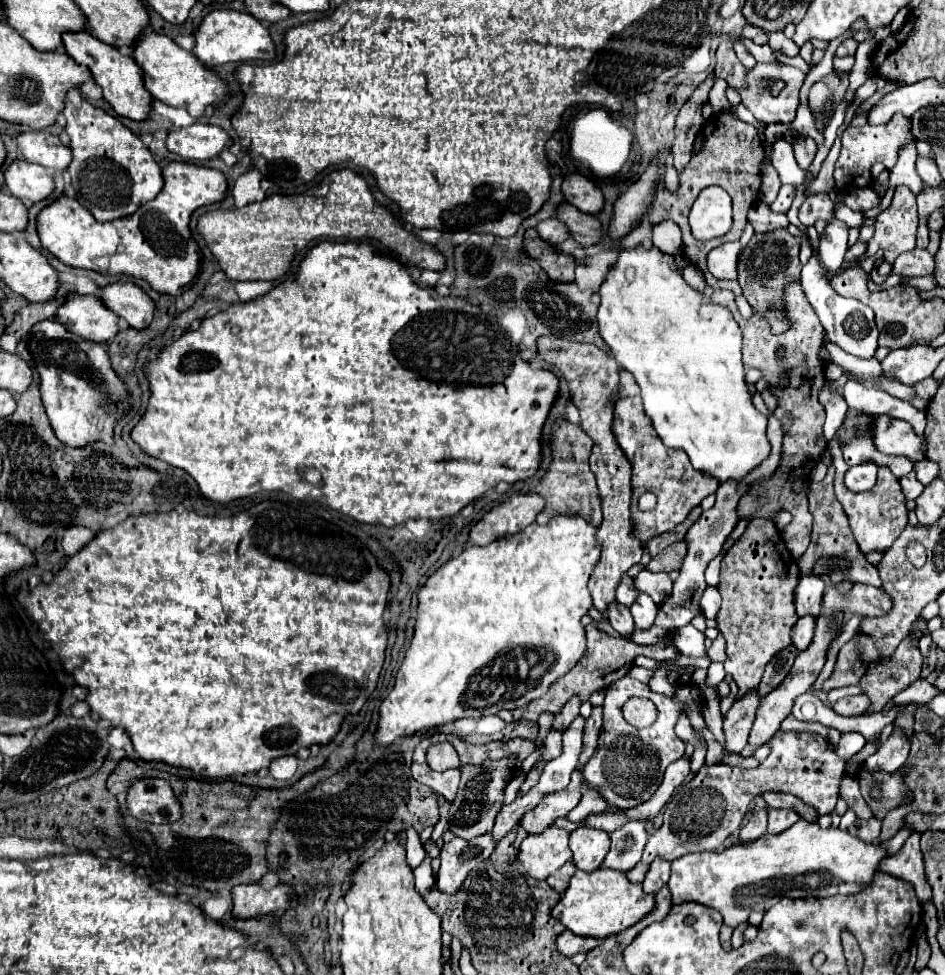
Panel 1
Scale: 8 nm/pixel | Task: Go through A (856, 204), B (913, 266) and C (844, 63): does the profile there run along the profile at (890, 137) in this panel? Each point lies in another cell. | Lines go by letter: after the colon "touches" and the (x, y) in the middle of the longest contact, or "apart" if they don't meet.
A: touches (857, 187)
B: apart
C: apart

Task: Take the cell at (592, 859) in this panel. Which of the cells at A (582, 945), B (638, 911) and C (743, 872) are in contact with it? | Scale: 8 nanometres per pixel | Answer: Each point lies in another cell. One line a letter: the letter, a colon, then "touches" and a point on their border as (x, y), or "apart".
A: apart
B: touches (589, 870)
C: apart

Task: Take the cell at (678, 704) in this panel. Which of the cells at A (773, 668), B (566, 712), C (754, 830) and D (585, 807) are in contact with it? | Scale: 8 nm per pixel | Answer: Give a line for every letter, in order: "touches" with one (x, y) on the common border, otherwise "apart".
A: apart
B: apart
C: apart
D: touches (599, 794)

